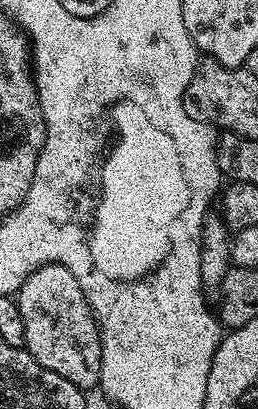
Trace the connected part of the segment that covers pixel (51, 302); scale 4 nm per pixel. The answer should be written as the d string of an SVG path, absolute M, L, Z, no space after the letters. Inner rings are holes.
M40 265L31 268L26 282L16 290L16 300L20 307L20 315L24 315L24 335L26 336L27 353L31 353L48 371L56 371L68 383L72 383L77 389L90 391L102 380L102 340L98 330L98 319L90 308L88 299L72 271L63 265Z

